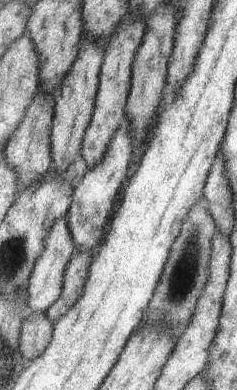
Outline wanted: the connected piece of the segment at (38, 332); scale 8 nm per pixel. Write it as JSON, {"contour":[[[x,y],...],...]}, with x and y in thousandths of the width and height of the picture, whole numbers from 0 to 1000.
{"contour":[[[122,800],[101,818],[84,859],[84,897],[118,931],[173,915],[228,862],[228,828],[198,803]]]}

